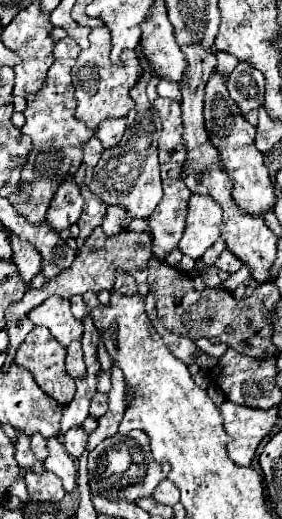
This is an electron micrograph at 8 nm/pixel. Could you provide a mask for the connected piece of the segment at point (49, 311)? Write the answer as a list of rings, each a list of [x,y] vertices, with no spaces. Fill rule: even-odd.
[[[48,298],[42,306],[30,312],[30,320],[36,326],[46,326],[62,346],[68,346],[72,340],[82,338],[82,322],[72,316],[70,300]]]

